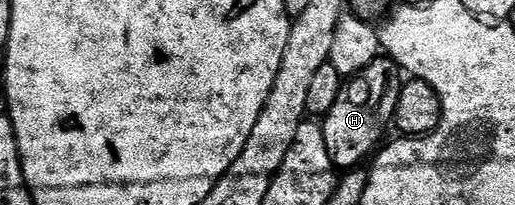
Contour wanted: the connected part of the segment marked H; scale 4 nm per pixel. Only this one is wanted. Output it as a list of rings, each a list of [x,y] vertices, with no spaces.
[[[382,57],[371,61],[367,69],[344,80],[339,98],[331,113],[323,116],[321,128],[323,141],[327,141],[327,153],[331,153],[333,166],[338,169],[357,169],[382,146],[381,138],[393,123],[395,105],[399,105],[399,93],[403,72],[394,59]]]

